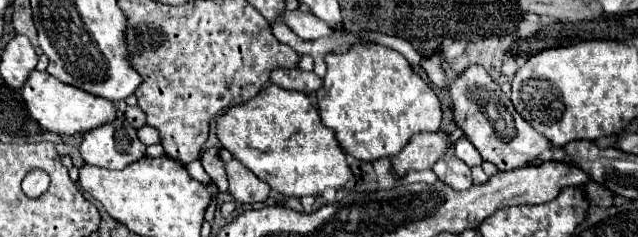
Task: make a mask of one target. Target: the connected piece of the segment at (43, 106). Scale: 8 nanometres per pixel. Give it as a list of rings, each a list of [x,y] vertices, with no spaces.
[[[34,69],[30,73],[30,79],[26,79],[26,83],[22,85],[20,93],[28,105],[32,119],[36,119],[42,129],[52,131],[52,133],[60,133],[60,135],[86,133],[98,125],[104,125],[104,123],[116,119],[116,109],[108,99],[94,97],[78,87],[70,87],[70,85],[54,79],[48,71]]]

